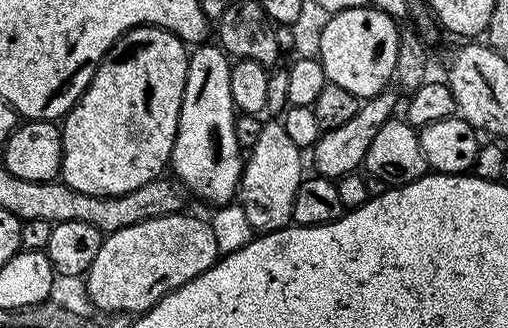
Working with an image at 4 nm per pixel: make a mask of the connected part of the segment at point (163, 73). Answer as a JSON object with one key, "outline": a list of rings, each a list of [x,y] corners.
{"outline":[[[135,26],[108,49],[83,96],[62,119],[60,178],[67,186],[87,194],[125,194],[142,188],[142,184],[161,177],[169,169],[189,57],[185,42],[160,26]]]}

